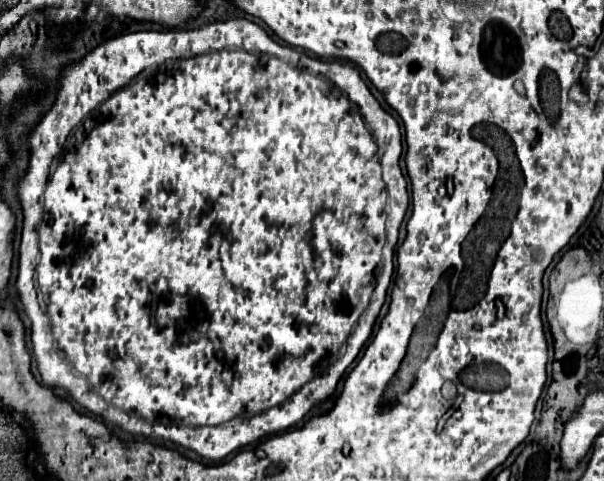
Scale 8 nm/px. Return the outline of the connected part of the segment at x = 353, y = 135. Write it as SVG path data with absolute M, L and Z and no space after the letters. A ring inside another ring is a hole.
M228 19L228 21L218 21L218 23L210 23L210 25L206 25L206 27L198 27L198 28L195 28L195 29L192 29L192 28L191 28L191 29L186 29L186 28L184 28L184 29L183 29L183 28L181 28L181 27L180 27L180 26L181 26L181 25L182 25L182 24L184 24L184 23L180 23L180 25L176 25L176 27L172 27L172 25L166 25L166 30L164 30L164 29L162 29L162 30L150 30L150 31L138 31L138 33L129 33L129 34L124 34L124 35L122 35L122 37L116 37L116 39L110 39L110 41L106 41L106 43L102 43L102 45L98 45L98 47L96 47L96 49L94 49L94 51L92 51L92 53L88 53L88 55L86 55L86 57L84 57L84 59L82 59L82 61L80 61L80 63L74 63L74 65L70 65L70 67L68 67L68 69L66 69L66 71L64 71L64 75L62 75L62 81L60 81L60 91L58 91L58 99L56 99L56 103L54 103L54 105L52 105L52 109L50 109L50 111L48 111L48 113L46 113L46 117L44 117L44 119L42 119L42 121L40 121L40 123L38 123L38 125L36 125L36 129L34 129L34 133L32 133L32 135L30 135L30 137L28 137L28 141L30 141L30 169L28 169L28 175L26 175L26 177L24 177L24 179L22 179L22 181L20 181L20 183L18 183L18 193L20 193L20 203L22 203L22 209L24 209L24 229L22 229L22 245L20 245L20 267L18 267L18 271L20 271L20 273L18 273L18 279L16 279L16 291L18 291L18 295L20 295L20 299L22 299L22 303L24 303L24 309L26 309L26 315L28 315L28 317L30 317L30 319L32 319L32 343L34 343L34 357L36 357L36 361L38 361L38 371L40 371L40 375L42 375L42 381L44 381L44 383L46 383L46 385L48 385L48 387L64 387L64 389L66 389L66 391L68 391L68 393L70 393L70 395L72 395L72 397L74 397L74 399L76 399L76 403L78 403L78 405L82 405L82 407L84 407L84 409L88 409L88 411L92 411L92 413L96 413L96 415L98 415L98 417L100 417L100 419L104 419L104 421L108 421L108 423L116 423L116 425L118 425L118 427L120 427L120 429L124 429L124 431L128 431L128 433L132 433L132 435L138 435L138 437L146 437L146 439L150 439L150 441L170 441L170 443L176 443L176 445L180 445L180 447L186 447L186 449L192 449L192 451L196 451L196 453L198 453L198 455L202 455L202 457L206 457L206 459L212 459L212 461L222 461L222 459L226 459L226 455L230 455L230 453L236 453L236 451L238 451L238 449L242 449L242 447L246 447L246 445L250 445L250 443L256 443L256 441L258 441L258 439L262 439L262 437L268 437L268 435L272 435L272 433L280 433L280 431L286 431L286 429L288 429L288 427L292 427L292 425L296 425L296 423L298 423L298 421L302 421L302 417L304 417L304 415L306 415L306 413L308 413L308 411L310 411L310 409L312 409L312 407L314 407L314 405L318 405L318 403L322 403L322 401L326 401L326 399L328 399L328 397L330 397L330 395L332 395L332 393L334 393L334 391L336 391L336 385L338 385L338 381L340 381L340 377L342 377L342 373L344 373L344 371L346 371L346 367L348 367L348 365L350 365L350 363L352 363L352 361L354 361L354 359L356 359L356 355L358 355L358 351L360 351L360 349L362 349L362 345L364 345L364 343L366 343L366 341L368 341L368 337L370 337L370 333L372 333L372 327L374 327L374 321L376 321L376 317L378 317L378 315L376 315L376 311L380 311L380 310L381 310L381 308L382 308L382 306L383 306L383 305L384 305L384 302L385 302L385 299L386 299L386 289L388 289L388 285L390 285L390 277L392 277L392 267L394 267L394 263L392 263L392 257L394 257L394 247L396 247L396 241L398 241L398 229L400 229L400 225L402 225L402 219L404 219L404 215L406 215L406 209L408 209L408 206L409 206L409 204L410 204L410 195L409 195L409 192L408 192L408 189L406 189L406 179L404 179L404 175L402 175L402 169L400 169L400 155L402 155L402 135L400 135L400 127L398 127L398 123L396 123L396 119L394 119L394 117L392 117L392 115L390 115L390 113L386 113L386 111L384 111L384 109L382 109L382 107L380 107L380 103L378 103L378 101L376 101L376 97L374 97L374 95L372 95L372 93L370 93L370 89L368 89L368 87L366 87L366 83L364 83L364 81L362 81L362 77L361 77L361 74L360 74L360 71L359 71L359 70L358 70L358 69L357 69L357 68L356 68L356 67L354 67L354 66L353 66L353 65L351 65L351 64L350 64L350 63L346 63L346 62L342 62L342 61L339 61L339 60L336 60L336 61L318 61L318 59L310 59L310 57L307 57L307 56L306 56L306 55L302 55L302 54L301 54L301 53L300 53L300 52L297 52L297 51L295 51L295 50L294 50L294 49L293 49L293 48L292 48L292 47L290 47L290 46L289 46L289 45L285 45L285 44L281 44L281 43L279 43L279 42L277 42L277 41L275 41L275 40L274 40L274 39L272 39L272 38L271 38L271 37L270 37L270 36L269 36L269 34L268 34L268 33L267 33L267 31L266 31L266 30L265 30L265 29L264 29L264 28L262 28L262 27L261 27L261 26L259 26L259 25L258 25L258 24L256 24L256 23L248 23L248 21L244 21L244 19ZM330 81L332 81L332 83L334 83L334 85L336 85L336 87L338 87L338 89L340 89L340 91L342 91L342 93L344 93L344 95L346 95L346 97L348 97L348 99L350 99L350 101L352 101L352 103L354 103L354 105L356 105L356 107L358 107L358 109L360 109L360 113L358 113L358 109L356 109L356 107L352 107L352 103L350 103L350 101L348 101L348 99L346 99L346 97L344 97L344 95L342 95L342 93L340 93L340 91L338 91L338 89L336 89L336 87L334 87L334 85L332 85L332 83L330 83ZM58 153L60 153L60 159L58 159L58 161L56 161L56 169L54 169L54 173L52 173L52 175L50 175L50 167L52 167L52 159L54 159L54 157L56 157L56 155L58 155ZM40 193L44 193L44 199L42 199L42 211L44 211L44 213L42 213L42 221L40 221ZM344 341L346 341L346 353L344 353L344 355L342 355L342 357L340 357L340 359L338 359L338 361L336 361L336 363L332 363L332 365L330 365L330 367L328 367L328 357L332 357L332 355L334 355L334 353L338 353L338 351L340 351L340 349L342 349L342 345L344 345Z

